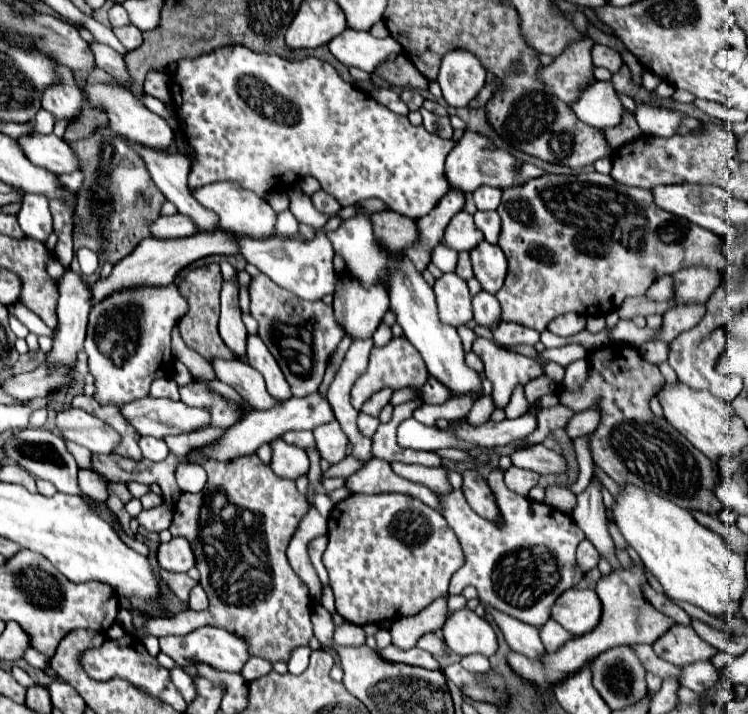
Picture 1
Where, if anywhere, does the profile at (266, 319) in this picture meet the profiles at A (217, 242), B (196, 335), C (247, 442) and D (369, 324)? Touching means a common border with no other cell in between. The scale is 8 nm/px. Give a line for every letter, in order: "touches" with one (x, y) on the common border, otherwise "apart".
A: apart
B: apart
C: touches (305, 395)
D: touches (336, 321)

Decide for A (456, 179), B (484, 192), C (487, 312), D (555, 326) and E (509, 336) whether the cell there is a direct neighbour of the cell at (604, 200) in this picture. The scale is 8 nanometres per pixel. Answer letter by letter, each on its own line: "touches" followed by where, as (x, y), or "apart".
A: touches (510, 186)
B: touches (500, 199)
C: touches (499, 306)
D: touches (564, 314)
E: touches (522, 325)

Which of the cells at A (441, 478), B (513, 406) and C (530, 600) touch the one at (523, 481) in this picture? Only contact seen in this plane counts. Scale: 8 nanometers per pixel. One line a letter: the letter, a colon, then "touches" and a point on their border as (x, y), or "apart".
A: apart
B: apart
C: touches (509, 488)

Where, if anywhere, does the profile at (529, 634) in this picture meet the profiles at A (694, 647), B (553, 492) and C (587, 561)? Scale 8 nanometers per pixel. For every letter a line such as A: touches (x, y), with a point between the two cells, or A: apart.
A: apart
B: apart
C: apart

